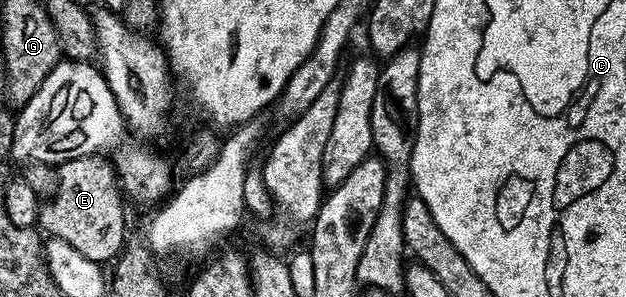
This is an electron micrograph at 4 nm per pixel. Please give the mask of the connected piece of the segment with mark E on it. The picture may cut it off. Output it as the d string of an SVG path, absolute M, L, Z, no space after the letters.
M101 154L77 156L74 160L65 160L62 164L56 165L58 186L53 196L48 197L42 203L39 221L42 233L48 234L52 238L63 238L63 242L67 242L67 246L75 246L75 250L79 250L79 254L83 254L85 258L91 258L91 262L102 266L116 261L117 257L121 255L121 249L127 243L125 204L121 201L123 189L119 183L116 167L110 161L108 164L104 160L105 158Z

